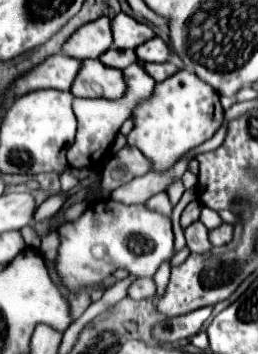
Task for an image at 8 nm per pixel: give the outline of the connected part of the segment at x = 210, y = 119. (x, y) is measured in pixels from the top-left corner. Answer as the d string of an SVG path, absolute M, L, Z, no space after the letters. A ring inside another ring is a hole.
M182 69L168 77L168 81L156 83L156 99L152 97L152 101L144 101L144 105L136 107L136 113L132 113L134 129L128 135L128 145L144 151L144 157L152 163L150 171L166 173L184 153L208 141L222 125L222 117L224 109L218 93L194 73Z

